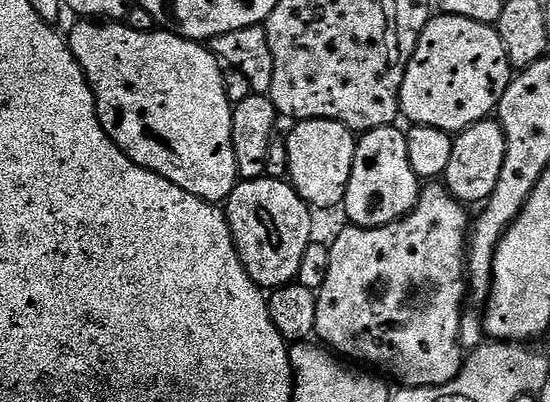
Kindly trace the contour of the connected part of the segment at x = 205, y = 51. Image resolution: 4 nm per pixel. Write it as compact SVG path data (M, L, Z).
M77 21L73 32L67 35L67 42L69 54L77 58L77 66L84 73L87 86L93 91L95 117L104 131L109 134L109 142L114 143L117 150L133 162L134 167L142 167L147 169L150 175L158 175L171 185L179 185L181 191L191 193L197 199L205 199L214 205L224 204L239 182L235 149L231 137L234 104L229 102L225 92L225 71L212 50L196 39L185 39L181 35L173 34L172 31L156 29L149 32L136 32L135 29L117 21Z

